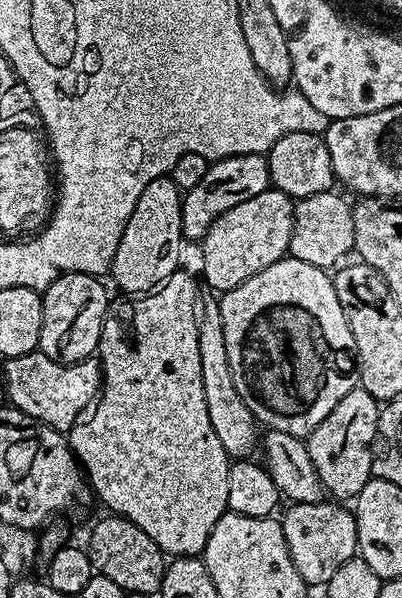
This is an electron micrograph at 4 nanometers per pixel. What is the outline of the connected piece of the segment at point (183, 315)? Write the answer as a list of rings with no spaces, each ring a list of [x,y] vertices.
[[[178,271],[171,274],[160,287],[153,290],[152,293],[146,293],[144,295],[133,295],[128,299],[121,299],[125,301],[114,300],[110,304],[109,309],[105,312],[105,318],[103,319],[103,327],[101,328],[101,338],[97,344],[96,356],[101,362],[101,375],[103,378],[103,384],[101,387],[100,394],[92,406],[91,412],[88,414],[89,421],[82,420],[80,423],[73,426],[72,429],[68,430],[67,440],[69,448],[73,451],[73,456],[77,458],[80,468],[83,470],[84,476],[93,484],[93,489],[97,492],[97,497],[106,505],[110,514],[118,517],[126,517],[131,523],[135,523],[135,527],[139,527],[143,531],[147,531],[147,535],[151,535],[151,539],[155,539],[155,543],[160,547],[161,552],[168,555],[170,558],[174,557],[196,557],[204,554],[205,544],[207,539],[211,535],[211,531],[215,527],[215,523],[219,523],[219,519],[223,516],[229,508],[227,503],[227,475],[229,474],[229,467],[231,464],[231,458],[223,451],[223,443],[219,443],[219,439],[215,435],[215,430],[211,427],[211,419],[207,419],[207,399],[203,399],[203,371],[199,367],[199,331],[197,330],[197,318],[199,316],[199,297],[197,301],[197,281],[198,278],[192,277],[189,273],[184,271]]]

